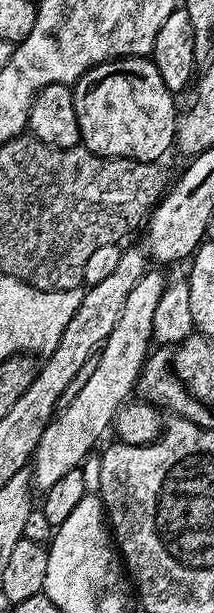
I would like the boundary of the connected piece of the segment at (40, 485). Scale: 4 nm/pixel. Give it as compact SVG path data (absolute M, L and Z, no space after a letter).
M149 272L138 280L138 284L134 284L134 288L130 288L130 296L126 296L126 304L122 307L122 316L118 316L118 324L114 324L114 332L110 332L100 347L90 380L70 404L59 408L46 432L42 432L42 440L38 440L38 448L30 462L32 481L37 491L54 488L66 472L81 469L84 459L97 449L96 441L107 430L109 433L121 406L133 397L136 384L140 381L140 369L148 360L148 342L153 341L154 312L158 308L158 300L162 300L165 285L166 278Z

